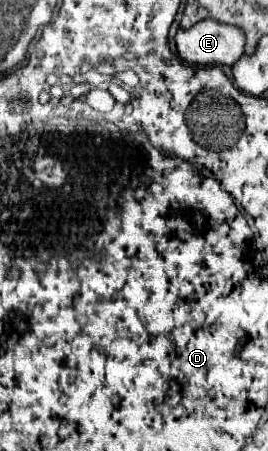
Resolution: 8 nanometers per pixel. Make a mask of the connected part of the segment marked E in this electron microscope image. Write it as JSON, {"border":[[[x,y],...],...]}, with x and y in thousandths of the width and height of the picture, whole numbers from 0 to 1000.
{"border":[[[757,44],[705,67],[668,67],[653,93],[668,124],[705,142],[869,146],[907,120],[914,80],[907,67],[877,58]]]}

